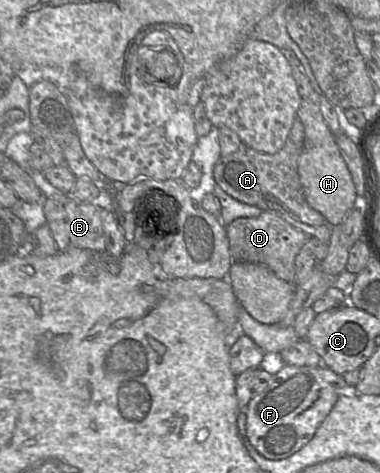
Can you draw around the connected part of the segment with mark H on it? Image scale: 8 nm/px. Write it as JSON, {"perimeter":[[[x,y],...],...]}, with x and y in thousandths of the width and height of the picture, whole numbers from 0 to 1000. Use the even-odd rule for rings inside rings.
{"perimeter":[[[797,207],[779,247],[800,268],[797,313],[784,336],[784,370],[800,416],[816,438],[858,463],[863,476],[892,476],[937,423],[924,368],[895,328],[882,288],[850,254],[839,222],[816,207]]]}

